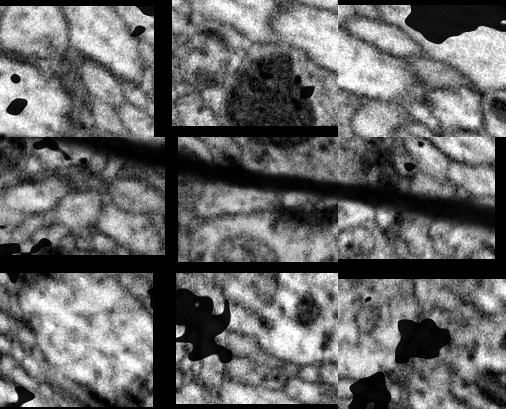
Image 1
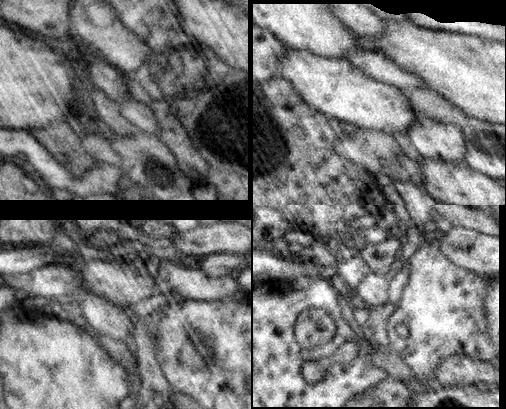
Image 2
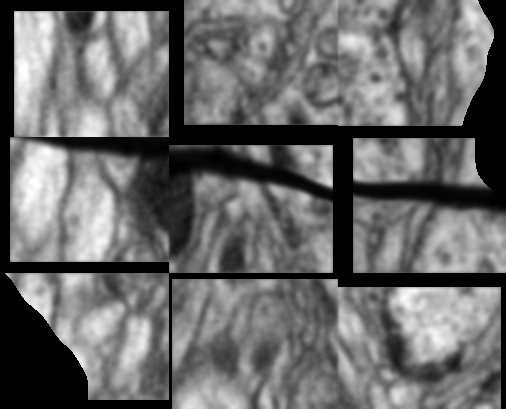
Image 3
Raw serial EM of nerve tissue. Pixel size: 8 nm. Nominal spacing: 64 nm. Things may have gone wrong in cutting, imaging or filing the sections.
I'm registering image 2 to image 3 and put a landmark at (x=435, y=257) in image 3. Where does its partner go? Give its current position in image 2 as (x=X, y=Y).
(x=87, y=361)

